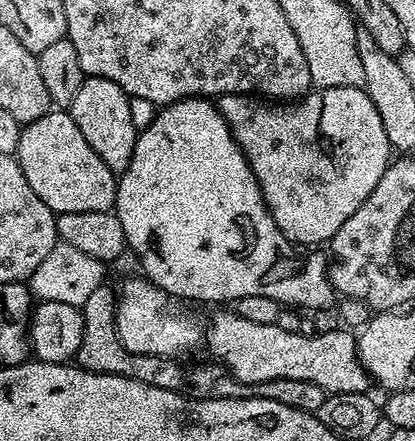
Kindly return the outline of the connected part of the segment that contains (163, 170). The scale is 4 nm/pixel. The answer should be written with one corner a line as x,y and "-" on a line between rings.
193,98
191,100
179,100
173,104
163,105
160,112
152,120
149,128
139,129
134,154
130,158
130,166
125,172
119,173
116,185
116,207
114,209
118,222
122,222
122,230
126,234
126,245
134,255
140,259
139,271
152,283
157,284
169,297
188,300
213,300
216,306
220,306
223,300
235,302
238,298
247,298
250,294
262,294
265,298
274,298
282,306
291,306
293,309
315,310
331,309
337,303
338,293
328,281
328,270
325,257
299,256
297,245
287,240
278,230
274,218
268,213
268,207
264,205
262,190
254,178
254,170
250,170
250,162
242,154
238,142
233,138
230,126
222,118
219,107
211,99

